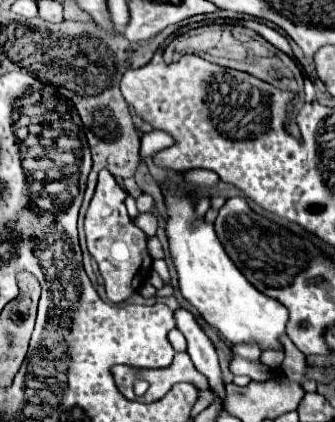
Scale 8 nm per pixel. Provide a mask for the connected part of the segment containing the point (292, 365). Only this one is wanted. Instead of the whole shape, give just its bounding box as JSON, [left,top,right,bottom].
[279,334,317,392]

